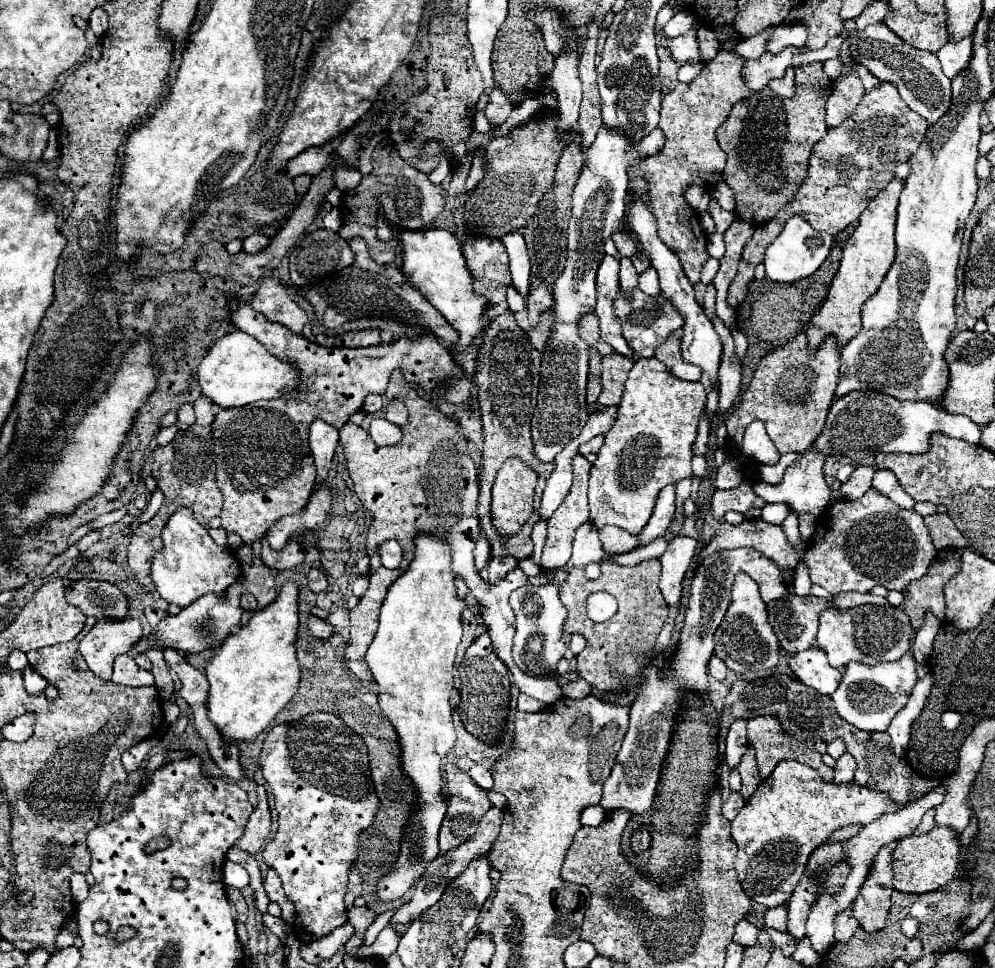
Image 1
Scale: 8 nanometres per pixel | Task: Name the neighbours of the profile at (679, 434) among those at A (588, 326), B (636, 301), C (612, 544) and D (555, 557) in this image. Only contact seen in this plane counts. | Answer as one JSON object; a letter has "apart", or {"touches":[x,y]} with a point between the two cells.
{"A":"apart","B":{"touches":[644,358]},"C":{"touches":[620,528]},"D":{"touches":[587,493]}}

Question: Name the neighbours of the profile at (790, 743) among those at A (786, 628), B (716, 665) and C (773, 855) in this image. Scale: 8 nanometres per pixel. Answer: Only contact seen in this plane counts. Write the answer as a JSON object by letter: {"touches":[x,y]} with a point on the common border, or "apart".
{"A":"apart","B":"apart","C":{"touches":[802,764]}}

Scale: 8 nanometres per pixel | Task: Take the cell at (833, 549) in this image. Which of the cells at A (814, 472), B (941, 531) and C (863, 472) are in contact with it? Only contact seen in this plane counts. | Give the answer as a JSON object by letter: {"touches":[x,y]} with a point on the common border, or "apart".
{"A":{"touches":[816,523]},"B":{"touches":[929,534]},"C":{"touches":[857,498]}}

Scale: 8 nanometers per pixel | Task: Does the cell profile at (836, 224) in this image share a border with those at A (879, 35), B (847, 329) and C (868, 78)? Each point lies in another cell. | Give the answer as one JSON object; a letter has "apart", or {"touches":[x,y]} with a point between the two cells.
{"A":{"touches":[905,102]},"B":{"touches":[870,200]},"C":{"touches":[874,87]}}

